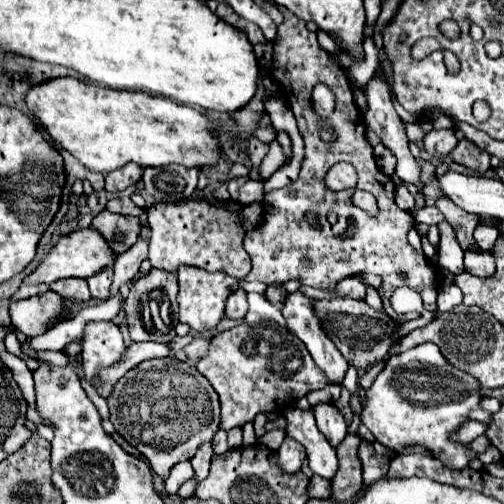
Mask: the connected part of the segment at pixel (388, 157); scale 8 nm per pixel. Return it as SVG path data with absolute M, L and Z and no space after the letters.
M384 149L384 153L382 153L380 159L378 159L378 165L382 167L382 171L384 171L386 175L392 175L394 169L396 169L396 155L394 155L390 149Z

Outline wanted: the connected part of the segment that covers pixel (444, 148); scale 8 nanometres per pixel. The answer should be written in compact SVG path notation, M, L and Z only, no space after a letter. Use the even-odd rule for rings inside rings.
M440 129L440 131L430 131L424 137L424 149L432 157L446 157L454 147L456 147L456 137L452 129Z

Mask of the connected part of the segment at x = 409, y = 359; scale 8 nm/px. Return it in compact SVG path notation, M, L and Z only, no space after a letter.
M424 343L388 359L366 393L368 401L362 409L362 423L384 447L406 455L430 455L452 469L466 469L476 457L466 445L450 441L450 433L468 421L468 411L480 407L480 383L472 375L452 367L436 345Z

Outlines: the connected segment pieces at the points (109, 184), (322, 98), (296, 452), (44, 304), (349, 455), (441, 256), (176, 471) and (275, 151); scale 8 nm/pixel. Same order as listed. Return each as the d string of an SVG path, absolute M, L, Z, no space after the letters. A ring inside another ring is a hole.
M128 163L128 165L124 165L124 169L116 169L116 171L106 175L106 187L104 189L110 193L124 191L124 189L132 187L140 177L142 177L142 167Z
M322 83L314 89L314 109L322 117L328 117L334 111L334 93Z
M286 437L278 449L278 465L284 473L298 473L306 459L306 449L292 437Z
M46 291L44 295L34 295L22 301L12 301L10 317L20 333L28 339L44 335L56 317L60 317L60 309L64 309L64 301L54 291Z
M348 433L342 445L336 449L340 469L332 479L332 499L344 501L354 497L362 489L362 463L358 459L358 447L362 437L358 433Z
M443 220L438 225L440 233L440 243L438 243L438 265L442 269L448 269L450 273L458 275L464 271L464 265L462 265L462 249L460 245L456 243L456 237L454 237L454 229L450 227L447 220Z
M182 461L182 463L174 465L172 471L170 471L170 477L164 483L164 493L166 495L174 495L184 481L192 479L192 475L194 475L194 469L192 469L190 461Z
M276 139L269 146L269 152L260 166L260 181L266 181L282 165L285 159L282 147Z

